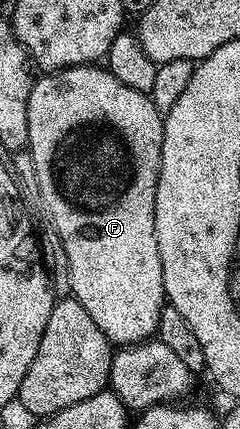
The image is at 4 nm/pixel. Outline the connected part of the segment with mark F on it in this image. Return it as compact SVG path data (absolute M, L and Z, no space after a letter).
M101 65L65 67L62 71L50 71L40 77L42 79L38 78L34 82L27 101L27 133L29 134L27 150L35 165L32 178L37 182L37 191L45 198L49 219L53 222L54 229L57 230L56 238L67 253L69 289L72 298L78 299L83 309L91 313L91 321L99 325L99 329L108 337L110 344L144 343L145 340L156 336L161 309L167 303L163 289L163 265L159 261L159 245L155 237L155 193L161 172L161 150L165 128L163 113L153 104L153 100L146 92L123 85L123 81L118 81L108 69Z

